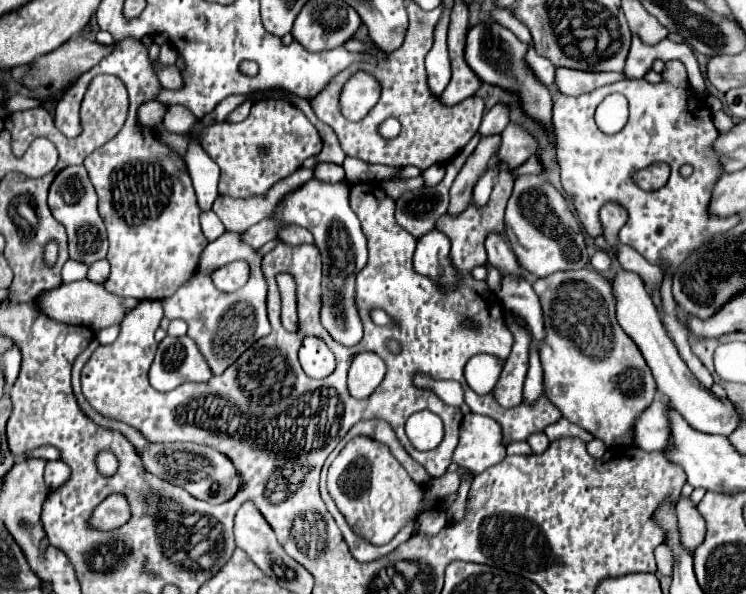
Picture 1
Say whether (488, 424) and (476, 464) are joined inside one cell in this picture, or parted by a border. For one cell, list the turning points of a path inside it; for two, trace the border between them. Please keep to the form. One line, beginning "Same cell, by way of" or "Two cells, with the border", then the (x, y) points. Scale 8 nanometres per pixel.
Same cell, by way of (478, 444)

